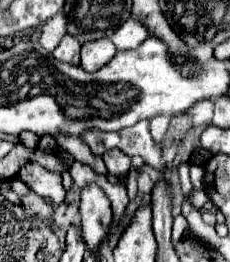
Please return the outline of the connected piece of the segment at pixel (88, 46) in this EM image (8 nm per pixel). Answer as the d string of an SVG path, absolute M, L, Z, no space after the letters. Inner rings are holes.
M108 38L92 40L92 42L82 44L82 60L80 60L80 64L88 72L96 72L106 62L110 62L114 58L114 54L116 54L116 48Z

